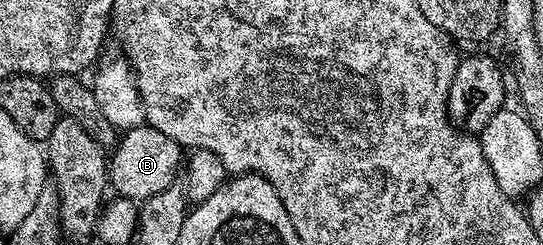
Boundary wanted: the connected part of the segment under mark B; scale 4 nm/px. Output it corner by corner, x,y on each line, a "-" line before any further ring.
149,125
133,127
119,138
109,156
108,183
113,190
114,187
118,190
117,194
123,199
145,201
171,190
183,163
184,148
172,137
164,137
164,133

